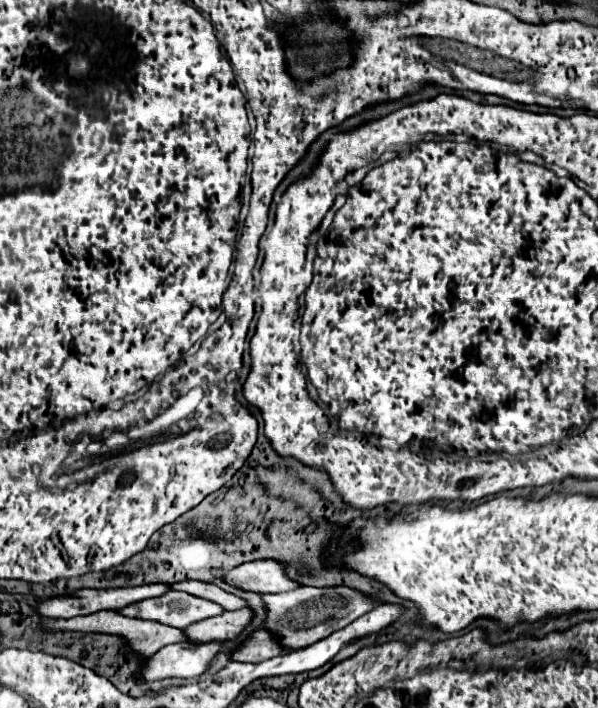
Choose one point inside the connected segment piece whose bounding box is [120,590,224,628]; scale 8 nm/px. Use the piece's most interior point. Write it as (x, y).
(181, 609)

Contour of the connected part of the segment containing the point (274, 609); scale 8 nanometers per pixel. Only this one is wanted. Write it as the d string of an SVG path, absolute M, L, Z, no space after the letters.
M344 584L326 586L326 588L300 586L290 592L264 594L262 600L268 606L266 628L272 630L276 636L280 636L280 640L288 648L306 648L382 604L382 600L378 596L360 592L360 590L344 586Z

